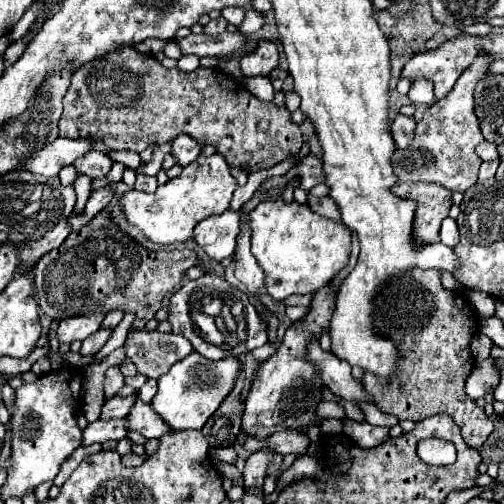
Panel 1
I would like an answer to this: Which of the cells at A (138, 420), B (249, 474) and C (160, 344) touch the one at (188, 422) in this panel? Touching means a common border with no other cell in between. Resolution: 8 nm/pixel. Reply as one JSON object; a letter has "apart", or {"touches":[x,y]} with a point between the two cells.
{"A":{"touches":[159,416]},"B":"apart","C":{"touches":[174,363]}}

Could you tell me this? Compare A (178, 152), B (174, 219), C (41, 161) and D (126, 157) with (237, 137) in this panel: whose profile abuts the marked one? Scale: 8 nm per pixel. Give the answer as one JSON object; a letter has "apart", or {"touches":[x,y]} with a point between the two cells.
{"A":{"touches":[190,136]},"B":{"touches":[224,158]},"C":{"touches":[80,136]},"D":{"touches":[126,150]}}

